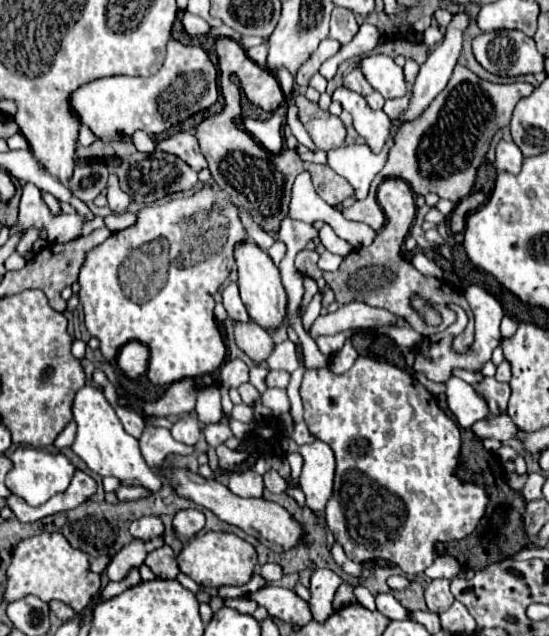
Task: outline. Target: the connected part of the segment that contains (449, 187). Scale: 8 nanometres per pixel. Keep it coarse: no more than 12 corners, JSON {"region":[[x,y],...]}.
{"region":[[455,65],[399,129],[369,195],[343,211],[375,231],[385,177],[459,203],[529,83],[495,85]]}

